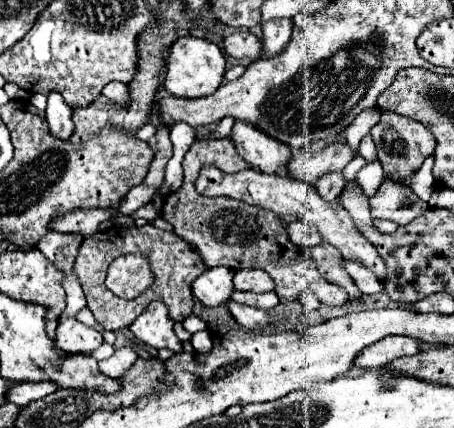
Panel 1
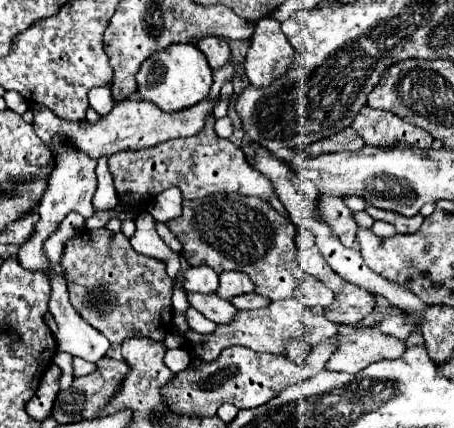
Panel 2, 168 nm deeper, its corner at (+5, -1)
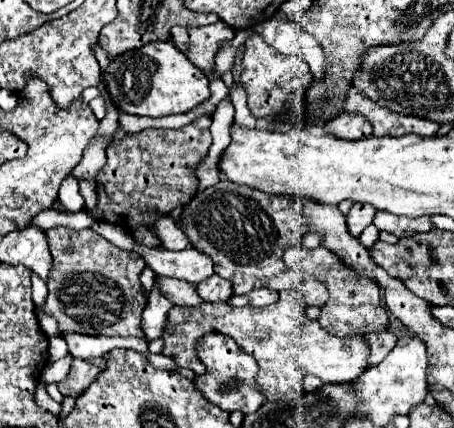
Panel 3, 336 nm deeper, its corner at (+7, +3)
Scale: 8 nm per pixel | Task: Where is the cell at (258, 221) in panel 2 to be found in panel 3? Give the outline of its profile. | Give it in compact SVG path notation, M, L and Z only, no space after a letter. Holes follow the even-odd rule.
M219 180L185 206L185 234L197 250L213 258L215 274L233 284L233 294L247 294L255 288L277 292L295 288L309 298L309 306L321 308L329 298L325 284L303 272L289 270L281 258L289 246L299 246L307 232L301 202L287 196L265 196L229 180Z

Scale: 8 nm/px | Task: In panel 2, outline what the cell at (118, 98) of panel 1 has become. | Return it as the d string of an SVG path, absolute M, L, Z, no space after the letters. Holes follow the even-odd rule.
M109 86L91 88L91 92L89 92L89 104L101 116L105 116L107 112L111 112L111 108L113 108L113 104L111 104L111 88Z

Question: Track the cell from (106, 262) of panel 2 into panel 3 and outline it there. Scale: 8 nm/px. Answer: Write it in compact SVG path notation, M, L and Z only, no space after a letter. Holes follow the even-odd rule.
M51 228L47 230L47 242L53 256L53 266L47 276L47 300L37 312L45 312L53 316L59 324L59 338L65 338L65 334L77 332L77 334L89 334L89 336L139 336L143 338L141 330L141 312L145 308L145 296L139 282L139 276L143 272L143 258L135 252L127 252L111 244L109 240L101 238L93 230L71 230L71 228ZM67 246L73 246L73 252L65 252Z

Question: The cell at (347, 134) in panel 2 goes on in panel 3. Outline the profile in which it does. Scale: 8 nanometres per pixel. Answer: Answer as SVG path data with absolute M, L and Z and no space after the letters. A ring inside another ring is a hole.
M343 112L341 116L337 116L337 118L329 120L329 124L325 124L325 132L339 136L339 138L357 140L357 138L369 138L373 134L373 126L361 114Z

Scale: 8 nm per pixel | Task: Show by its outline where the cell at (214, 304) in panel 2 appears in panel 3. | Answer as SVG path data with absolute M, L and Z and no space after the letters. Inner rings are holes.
M157 276L157 288L161 290L161 294L163 294L171 304L197 306L199 302L203 302L203 300L197 296L197 290L195 290L191 284L185 284L183 280L177 280L177 278Z

